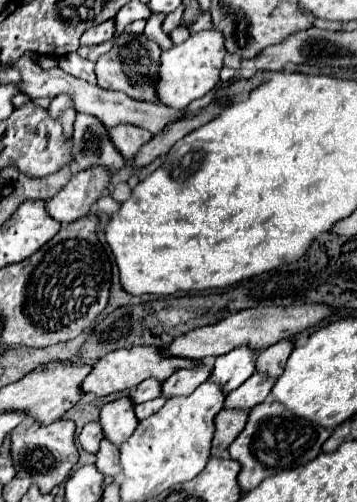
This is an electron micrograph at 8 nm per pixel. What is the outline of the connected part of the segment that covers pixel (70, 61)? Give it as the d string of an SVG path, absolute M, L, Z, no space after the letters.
M69 53L69 55L63 55L59 59L59 67L67 73L71 73L73 77L83 77L85 81L89 83L97 83L97 77L95 77L95 63L91 61L85 61L81 59L77 53Z

